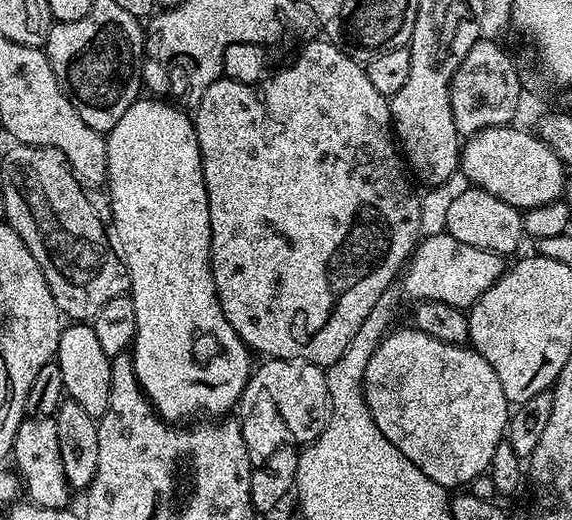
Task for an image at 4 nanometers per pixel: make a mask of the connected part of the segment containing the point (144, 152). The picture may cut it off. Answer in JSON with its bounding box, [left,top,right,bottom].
[105,96,253,424]

